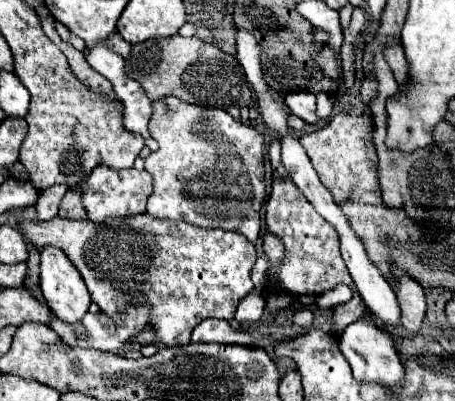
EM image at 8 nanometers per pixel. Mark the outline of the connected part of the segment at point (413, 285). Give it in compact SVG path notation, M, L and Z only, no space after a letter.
M399 274L397 286L393 290L401 306L401 326L411 334L419 334L425 322L425 306L427 306L423 288L407 274Z

